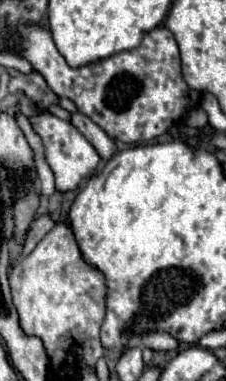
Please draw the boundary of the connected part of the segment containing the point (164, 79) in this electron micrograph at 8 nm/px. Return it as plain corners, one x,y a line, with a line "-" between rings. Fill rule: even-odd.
21,25
21,27
17,27
17,31
21,37
21,45
23,45
21,57
31,61
35,71
39,71
45,77
45,81
53,89
53,93
57,97
71,99
79,113
93,119
93,123
97,123
113,139
119,139
125,143
151,141
151,139
163,135
173,123
177,123
181,119
181,115
185,111
189,111
193,105
199,103
199,93
189,89
189,85
181,77
179,49
173,39
173,33
167,27
157,27
157,29
149,31
137,49
123,51
109,59
103,59
103,61
97,61
97,63
91,63
85,67
77,67
77,69
69,67
67,61
63,59
63,55
57,53
51,33
47,29
43,29
41,25
31,25
31,27

